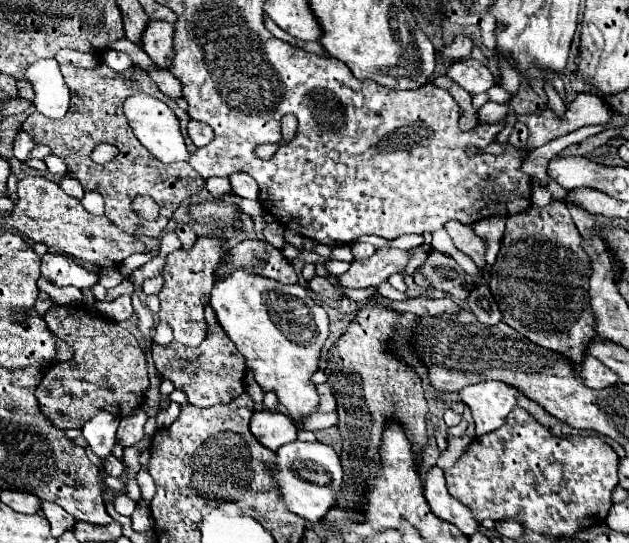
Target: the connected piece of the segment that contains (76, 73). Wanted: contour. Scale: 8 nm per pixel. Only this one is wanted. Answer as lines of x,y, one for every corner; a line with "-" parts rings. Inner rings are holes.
61,64
61,74
65,78
65,84
69,86
71,92
71,102
69,102
69,112
61,120
47,118
39,112
29,114
21,130
27,132
35,144
45,144
51,148
51,154
63,158
67,164
67,174
75,178
85,192
93,190
99,192
105,198
105,216
123,232
131,236
147,236
147,238
159,238
161,232
165,230
171,214
193,194
199,194
205,186
205,180
199,178
199,174
187,164
187,162
177,162
177,164
163,164
159,162
133,134
129,128
129,122
123,114
123,102
127,96
135,92
145,92
155,98
163,98
163,102
177,114
183,130
187,128
189,114
185,114
173,100
165,98
157,84
149,78
149,74
143,68
131,66
125,72
115,72
107,64
99,64
95,68
75,68
71,64
-
107,142
119,148
119,154
107,162
107,164
95,164
91,160
91,152
97,144
-
137,194
147,194
151,196
159,206
159,218
155,222
143,222
135,212
131,212
131,200

